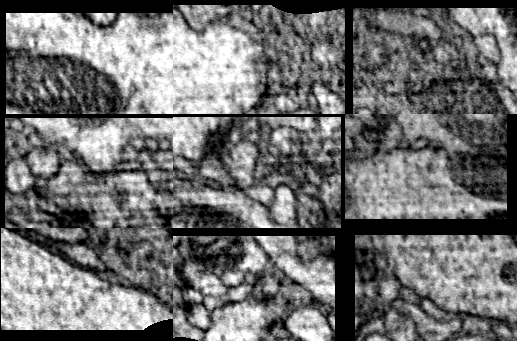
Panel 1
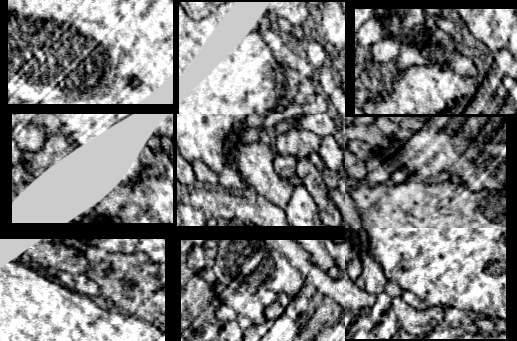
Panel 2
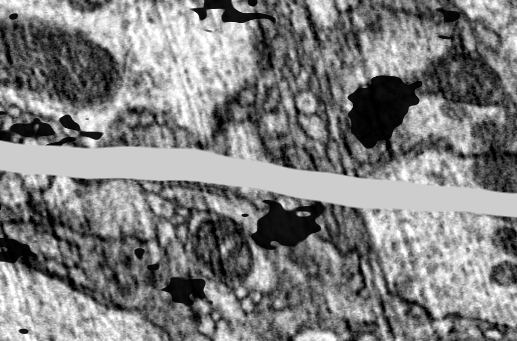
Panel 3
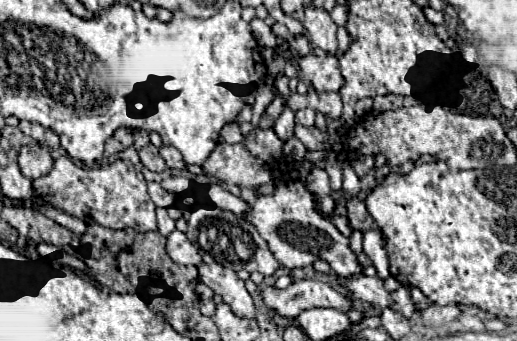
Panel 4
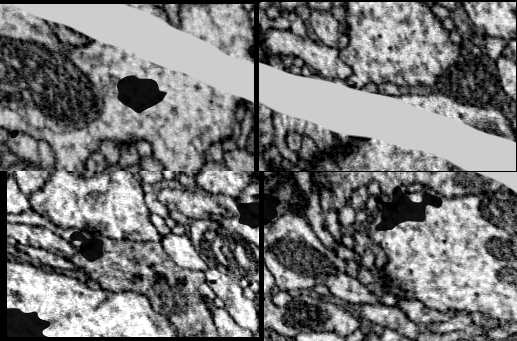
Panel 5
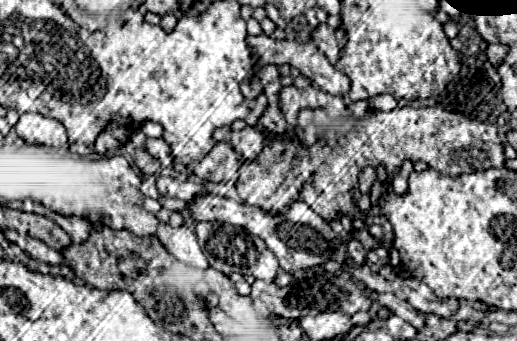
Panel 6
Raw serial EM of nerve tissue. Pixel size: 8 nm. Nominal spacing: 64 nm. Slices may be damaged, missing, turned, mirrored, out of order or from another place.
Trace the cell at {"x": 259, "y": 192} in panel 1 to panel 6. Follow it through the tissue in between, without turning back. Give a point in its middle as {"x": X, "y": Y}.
{"x": 224, "y": 163}

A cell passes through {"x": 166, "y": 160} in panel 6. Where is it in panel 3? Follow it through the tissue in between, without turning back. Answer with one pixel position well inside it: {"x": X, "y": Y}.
{"x": 183, "y": 140}

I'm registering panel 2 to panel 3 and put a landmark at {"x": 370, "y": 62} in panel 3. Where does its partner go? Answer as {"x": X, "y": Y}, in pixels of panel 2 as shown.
{"x": 395, "y": 98}

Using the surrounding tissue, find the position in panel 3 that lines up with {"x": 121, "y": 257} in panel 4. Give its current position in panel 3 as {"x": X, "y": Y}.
{"x": 119, "y": 268}

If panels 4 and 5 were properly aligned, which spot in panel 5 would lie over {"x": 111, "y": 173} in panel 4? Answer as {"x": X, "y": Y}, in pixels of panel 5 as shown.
{"x": 110, "y": 185}

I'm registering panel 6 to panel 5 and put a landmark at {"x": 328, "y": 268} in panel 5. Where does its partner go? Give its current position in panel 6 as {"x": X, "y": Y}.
{"x": 333, "y": 246}

